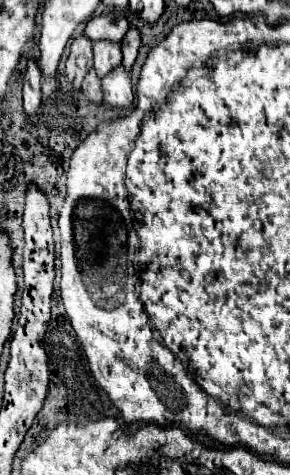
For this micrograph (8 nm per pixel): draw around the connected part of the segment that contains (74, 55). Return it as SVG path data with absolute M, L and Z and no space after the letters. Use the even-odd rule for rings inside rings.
M81 35L71 43L71 53L69 53L67 63L65 63L65 79L69 81L73 91L81 89L81 81L91 67L93 67L91 41Z

